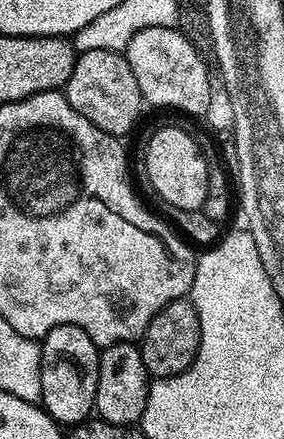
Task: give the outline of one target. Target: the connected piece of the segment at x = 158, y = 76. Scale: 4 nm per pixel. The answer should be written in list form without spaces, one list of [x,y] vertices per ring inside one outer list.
[[[145,27],[145,31],[137,31],[137,35],[129,39],[125,56],[148,106],[164,105],[199,117],[211,105],[211,77],[190,39],[179,32],[178,28]]]

